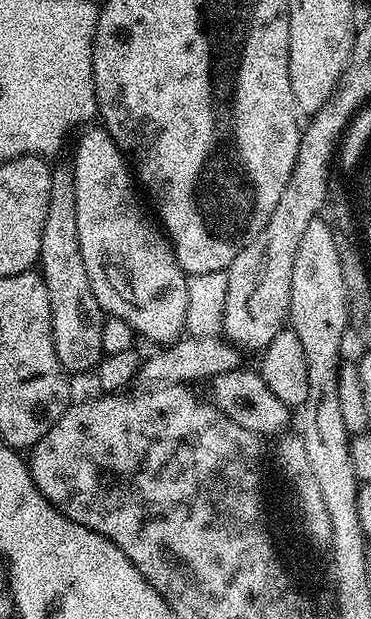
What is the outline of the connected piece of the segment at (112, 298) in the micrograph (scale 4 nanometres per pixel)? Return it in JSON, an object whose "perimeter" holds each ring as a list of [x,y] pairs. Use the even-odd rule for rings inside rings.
{"perimeter":[[[88,130],[76,142],[74,155],[74,188],[77,192],[77,230],[82,260],[85,262],[93,294],[100,302],[100,309],[117,318],[127,319],[132,306],[144,306],[156,298],[156,318],[127,319],[129,328],[137,335],[152,342],[171,344],[185,333],[186,284],[188,278],[178,264],[172,243],[158,229],[157,223],[144,215],[140,198],[136,195],[134,174],[130,162],[107,130]]]}

